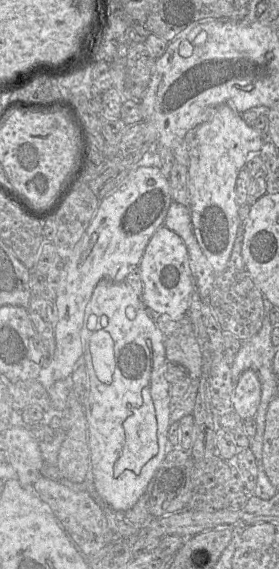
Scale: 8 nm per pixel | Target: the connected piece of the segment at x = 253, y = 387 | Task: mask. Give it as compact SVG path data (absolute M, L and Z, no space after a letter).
M248 369L243 372L235 386L232 394L232 409L243 419L254 418L256 416L261 399L261 383L257 373Z

